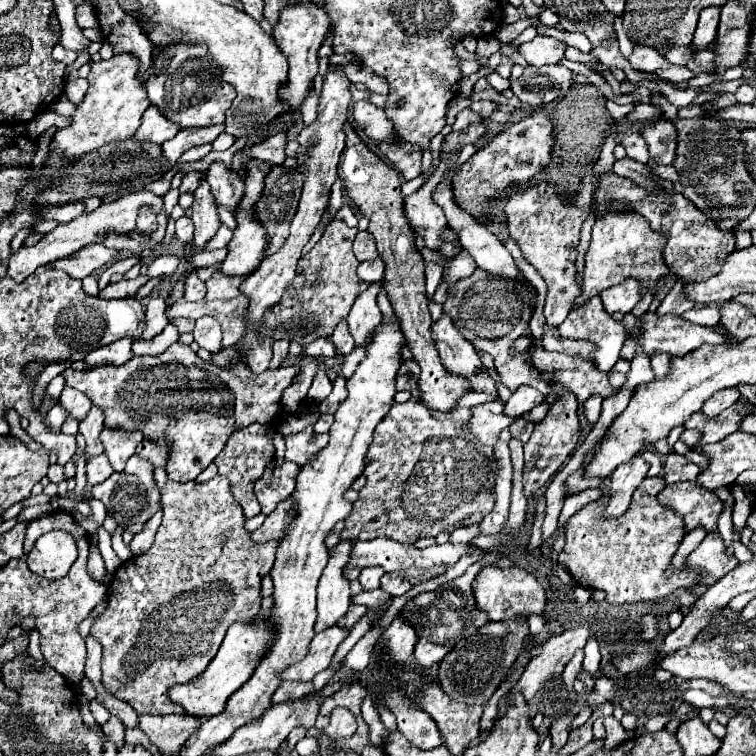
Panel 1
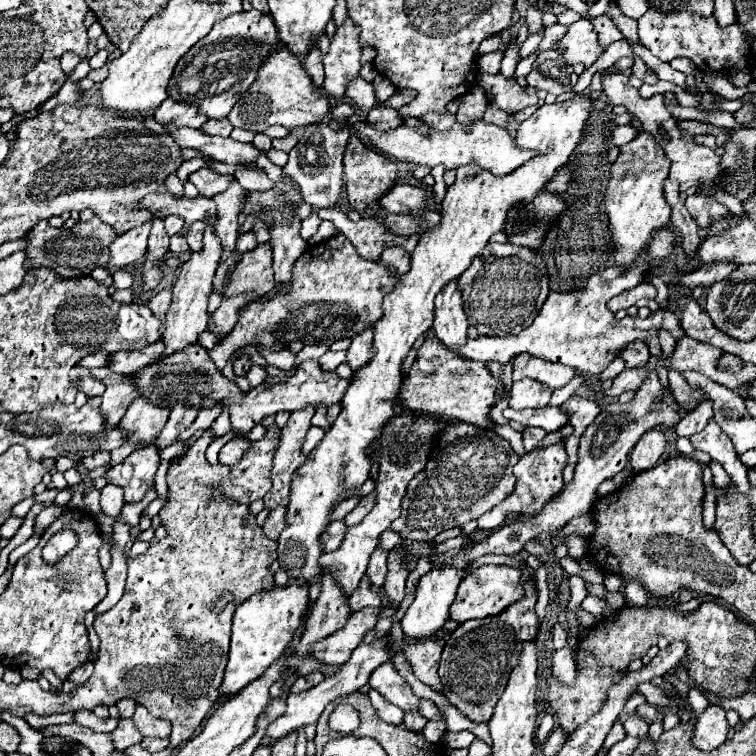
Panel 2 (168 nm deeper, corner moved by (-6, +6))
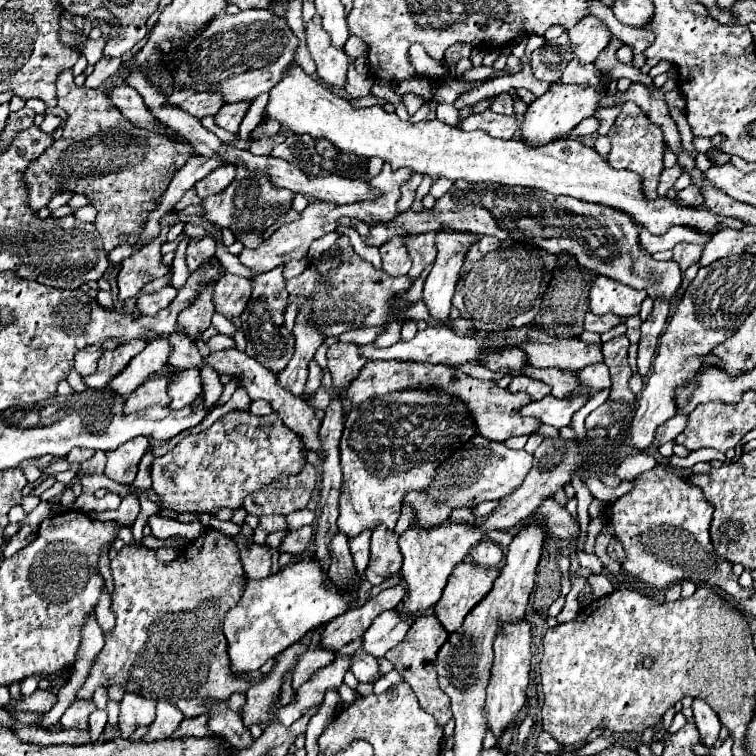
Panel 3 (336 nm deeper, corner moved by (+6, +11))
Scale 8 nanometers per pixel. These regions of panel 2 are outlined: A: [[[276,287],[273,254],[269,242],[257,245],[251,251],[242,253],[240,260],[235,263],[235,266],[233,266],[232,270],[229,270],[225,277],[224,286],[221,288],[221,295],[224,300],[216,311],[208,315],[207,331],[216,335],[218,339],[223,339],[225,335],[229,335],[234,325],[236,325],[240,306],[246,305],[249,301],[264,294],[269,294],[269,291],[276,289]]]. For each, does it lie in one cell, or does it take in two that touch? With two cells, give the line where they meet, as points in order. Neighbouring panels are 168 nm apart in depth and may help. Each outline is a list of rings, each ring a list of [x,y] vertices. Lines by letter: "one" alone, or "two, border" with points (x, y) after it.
A: two, border (256, 297), (243, 293), (224, 298)

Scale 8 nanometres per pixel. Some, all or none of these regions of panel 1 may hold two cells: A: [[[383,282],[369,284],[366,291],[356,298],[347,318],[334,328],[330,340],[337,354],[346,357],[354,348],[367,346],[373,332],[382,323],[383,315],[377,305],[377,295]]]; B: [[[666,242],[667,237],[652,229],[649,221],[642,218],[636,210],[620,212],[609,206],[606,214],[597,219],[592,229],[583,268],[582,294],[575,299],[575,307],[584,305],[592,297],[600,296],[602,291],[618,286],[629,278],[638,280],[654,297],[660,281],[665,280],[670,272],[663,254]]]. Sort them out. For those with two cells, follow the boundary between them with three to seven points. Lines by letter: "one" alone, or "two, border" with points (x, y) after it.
A: two, border (346, 319), (347, 330), (353, 338), (353, 345), (355, 347)
B: one

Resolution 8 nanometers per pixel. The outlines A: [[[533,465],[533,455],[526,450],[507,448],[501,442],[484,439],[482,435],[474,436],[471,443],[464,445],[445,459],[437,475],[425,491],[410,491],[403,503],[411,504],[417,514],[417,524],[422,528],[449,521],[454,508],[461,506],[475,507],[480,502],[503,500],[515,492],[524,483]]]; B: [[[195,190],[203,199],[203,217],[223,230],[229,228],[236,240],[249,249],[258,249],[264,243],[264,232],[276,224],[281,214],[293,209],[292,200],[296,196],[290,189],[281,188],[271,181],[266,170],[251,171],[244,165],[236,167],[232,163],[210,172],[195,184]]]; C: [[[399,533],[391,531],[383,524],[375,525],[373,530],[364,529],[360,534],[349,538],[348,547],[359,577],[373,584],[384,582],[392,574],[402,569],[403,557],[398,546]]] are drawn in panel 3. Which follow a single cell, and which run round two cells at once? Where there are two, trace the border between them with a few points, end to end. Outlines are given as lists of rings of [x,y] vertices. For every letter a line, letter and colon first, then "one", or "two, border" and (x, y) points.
A: one
B: two, border (237, 167), (234, 178), (222, 191), (203, 199)
C: two, border (371, 531), (370, 557), (364, 572), (365, 576)

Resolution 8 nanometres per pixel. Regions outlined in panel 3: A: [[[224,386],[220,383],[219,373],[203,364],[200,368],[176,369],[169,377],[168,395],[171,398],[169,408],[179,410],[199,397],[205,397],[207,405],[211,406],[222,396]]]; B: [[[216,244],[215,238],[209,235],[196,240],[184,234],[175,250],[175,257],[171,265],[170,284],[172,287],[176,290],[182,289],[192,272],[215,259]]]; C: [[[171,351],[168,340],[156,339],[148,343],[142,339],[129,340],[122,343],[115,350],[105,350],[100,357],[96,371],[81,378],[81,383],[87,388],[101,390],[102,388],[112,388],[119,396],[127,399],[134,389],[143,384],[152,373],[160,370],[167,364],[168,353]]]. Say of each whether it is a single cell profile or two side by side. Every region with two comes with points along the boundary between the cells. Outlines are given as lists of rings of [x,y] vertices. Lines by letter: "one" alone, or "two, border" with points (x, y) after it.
A: two, border (200, 368), (201, 382), (202, 395)
B: two, border (191, 238), (186, 245), (184, 258), (186, 266), (191, 272)
C: two, border (146, 343), (110, 382), (109, 386)

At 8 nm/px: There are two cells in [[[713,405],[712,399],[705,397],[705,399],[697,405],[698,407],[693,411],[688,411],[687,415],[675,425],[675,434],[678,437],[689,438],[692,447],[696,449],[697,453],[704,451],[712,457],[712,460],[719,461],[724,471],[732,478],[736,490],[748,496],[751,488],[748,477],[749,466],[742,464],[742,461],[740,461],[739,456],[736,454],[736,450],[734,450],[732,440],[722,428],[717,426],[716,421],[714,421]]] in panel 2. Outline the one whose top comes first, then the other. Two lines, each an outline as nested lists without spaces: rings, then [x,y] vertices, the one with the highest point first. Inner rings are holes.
[[[705,397],[693,411],[688,411],[687,415],[675,425],[675,434],[678,437],[689,438],[706,427],[710,419],[713,419],[714,403],[712,399]]]
[[[714,418],[708,421],[702,431],[690,436],[689,439],[697,453],[704,451],[712,457],[712,460],[722,464],[722,468],[730,475],[739,493],[749,495],[751,488],[748,477],[749,466],[742,464],[734,450],[732,440],[722,428],[717,426]]]

